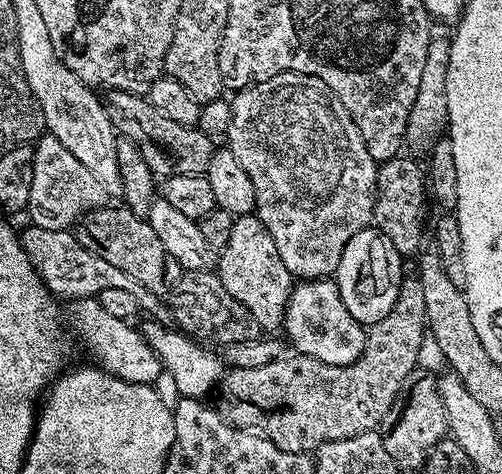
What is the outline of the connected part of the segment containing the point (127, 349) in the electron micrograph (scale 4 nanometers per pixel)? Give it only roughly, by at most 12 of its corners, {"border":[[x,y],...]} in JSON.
{"border":[[96,298],[71,303],[72,330],[115,378],[152,384],[160,357]]}

